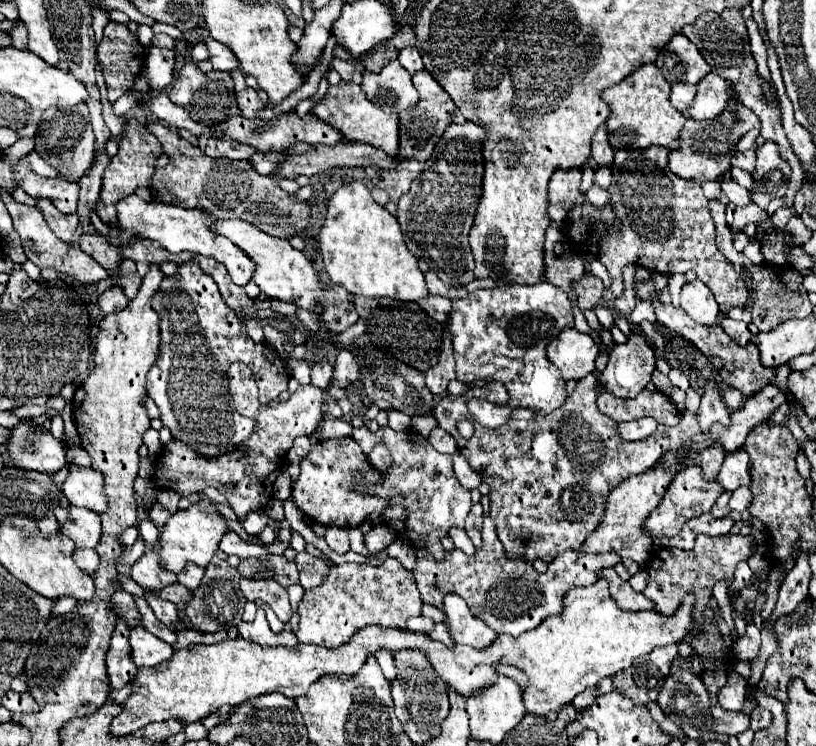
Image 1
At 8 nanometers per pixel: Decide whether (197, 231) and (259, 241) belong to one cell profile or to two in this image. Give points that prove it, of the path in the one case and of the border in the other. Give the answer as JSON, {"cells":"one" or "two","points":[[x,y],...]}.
{"cells":"two","points":[[217,220],[215,223],[212,223],[212,226],[209,228],[210,231],[229,238],[235,246],[238,246],[252,260],[254,269],[252,280]]}

